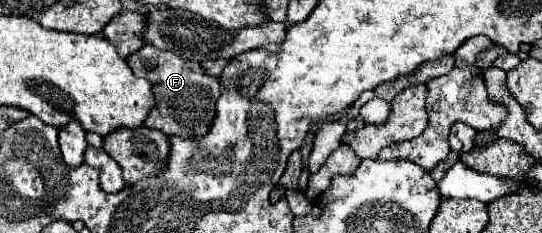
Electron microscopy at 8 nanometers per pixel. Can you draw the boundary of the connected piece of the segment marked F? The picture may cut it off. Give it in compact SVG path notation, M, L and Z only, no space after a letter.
M145 44L141 50L127 58L131 70L147 78L153 84L153 94L157 98L157 106L145 120L147 128L155 128L167 136L181 136L181 138L201 138L209 132L213 118L215 118L215 102L221 96L219 78L207 76L199 62L185 60L173 52L159 50L151 44Z

